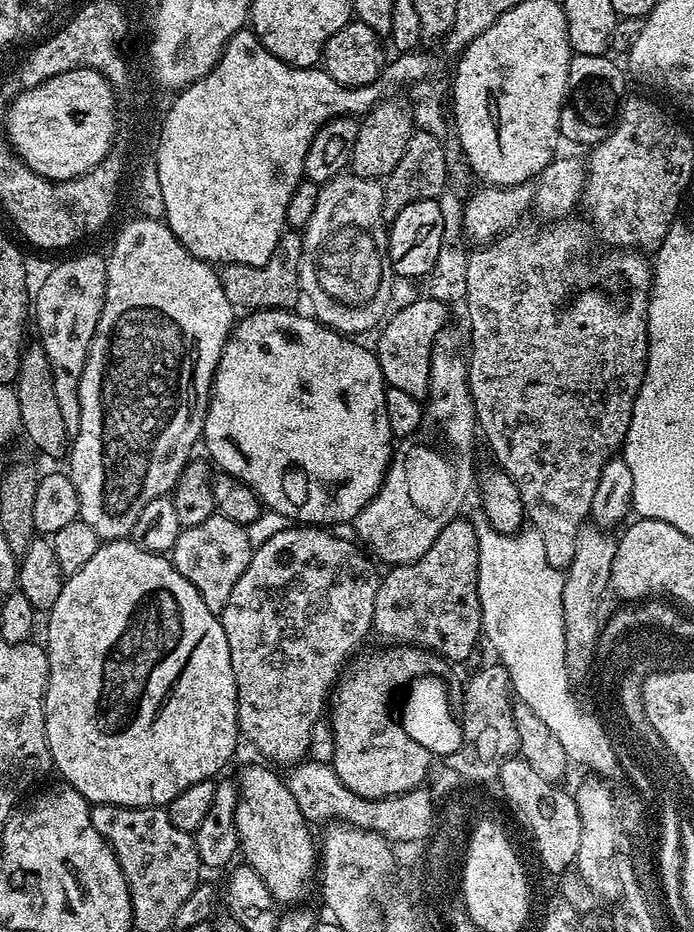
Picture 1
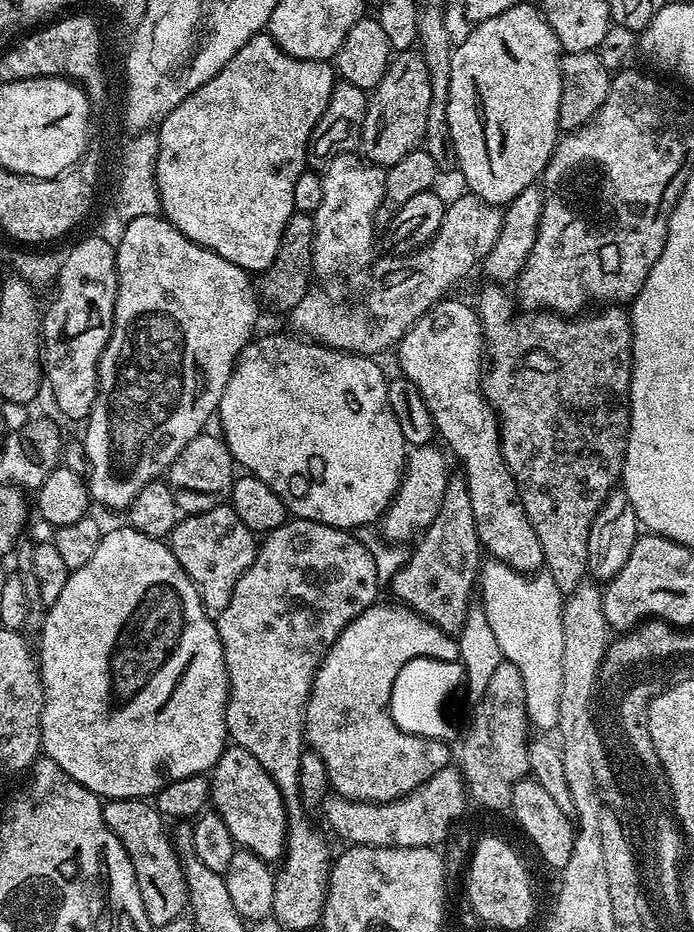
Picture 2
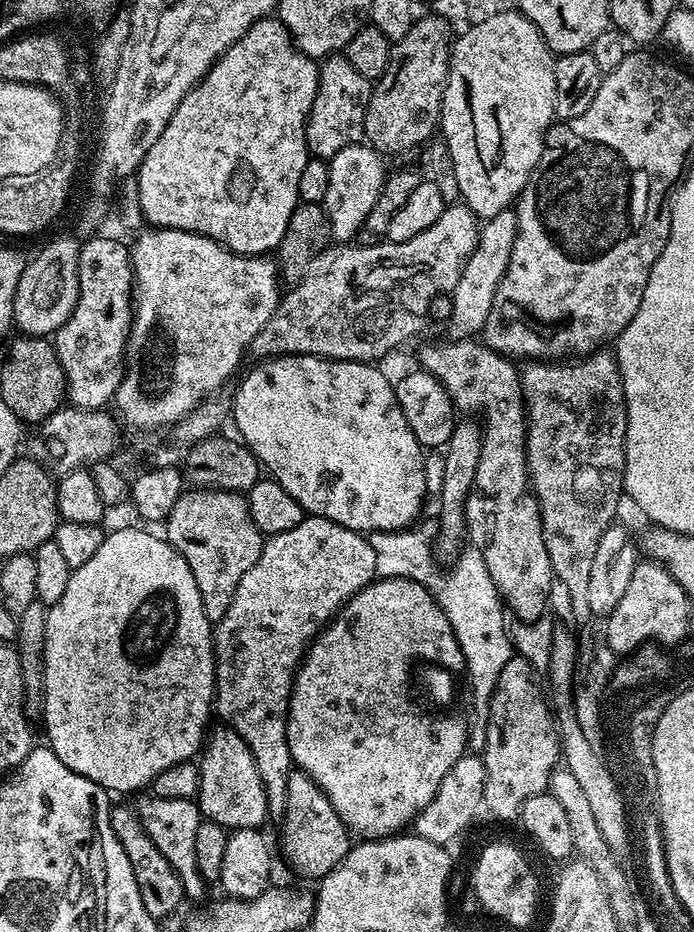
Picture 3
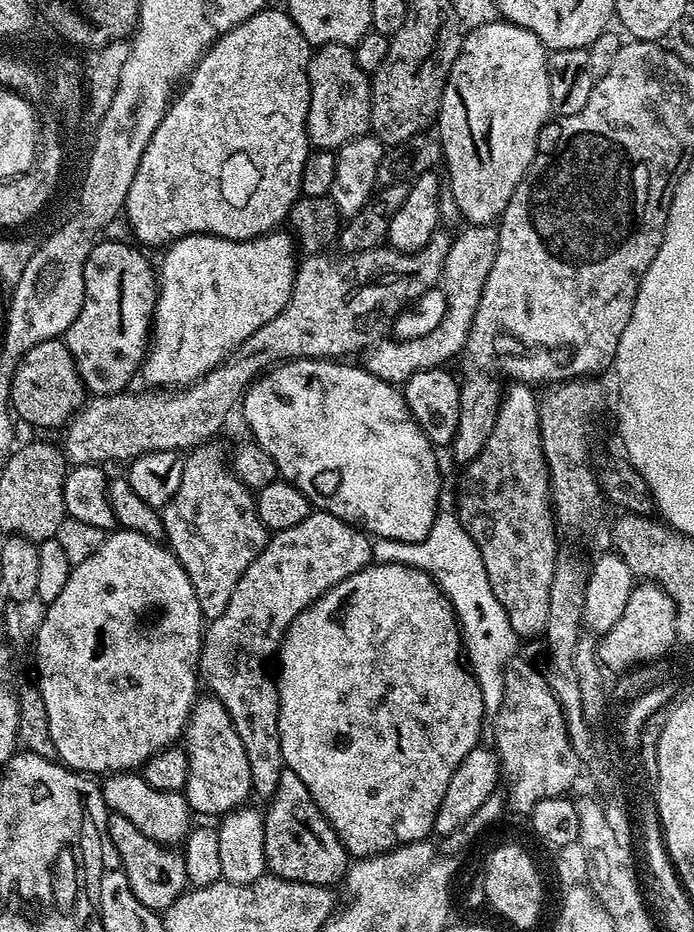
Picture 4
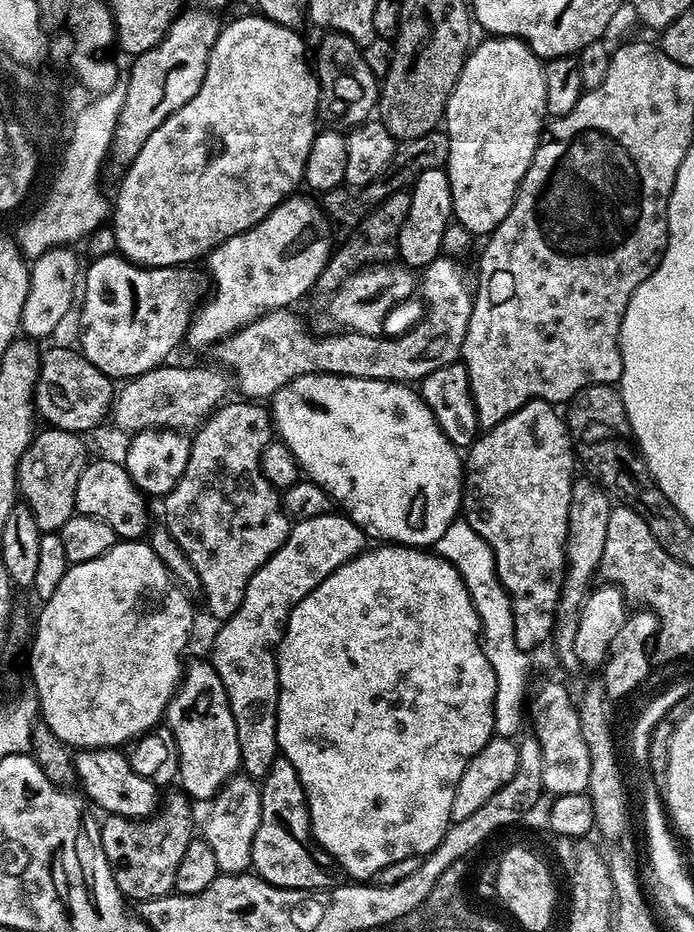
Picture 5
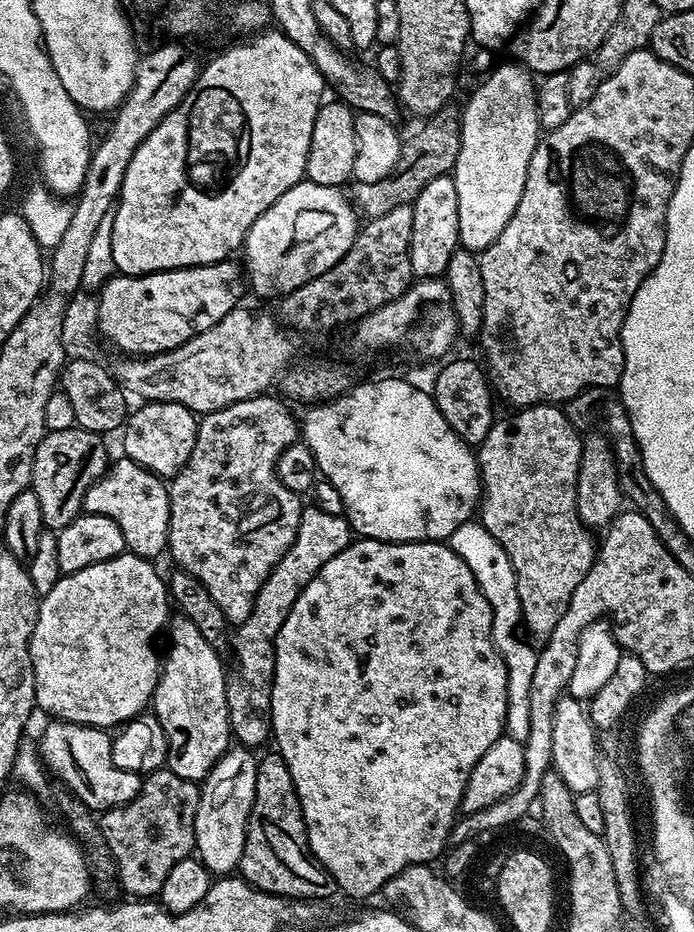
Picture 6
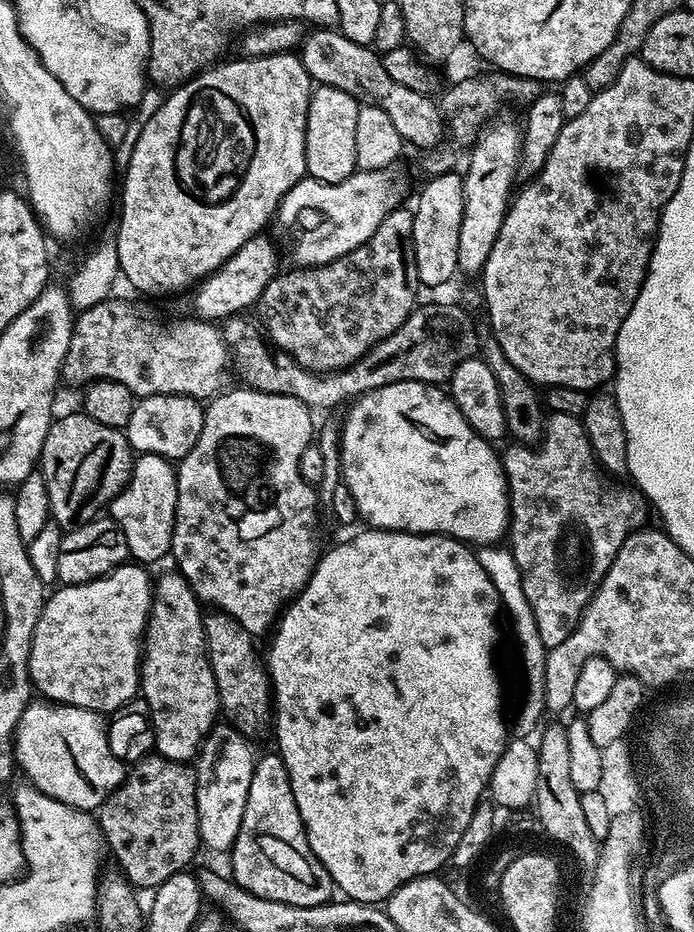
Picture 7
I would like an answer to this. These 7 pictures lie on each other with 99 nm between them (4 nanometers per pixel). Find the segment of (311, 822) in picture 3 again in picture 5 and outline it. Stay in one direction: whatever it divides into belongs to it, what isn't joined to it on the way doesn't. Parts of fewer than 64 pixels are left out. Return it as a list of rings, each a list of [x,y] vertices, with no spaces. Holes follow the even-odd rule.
[[[278,758],[260,784],[262,814],[252,843],[252,868],[279,888],[336,888],[342,883],[340,865],[329,852],[317,846],[312,838],[312,823],[308,817],[308,797],[298,782],[294,766]]]

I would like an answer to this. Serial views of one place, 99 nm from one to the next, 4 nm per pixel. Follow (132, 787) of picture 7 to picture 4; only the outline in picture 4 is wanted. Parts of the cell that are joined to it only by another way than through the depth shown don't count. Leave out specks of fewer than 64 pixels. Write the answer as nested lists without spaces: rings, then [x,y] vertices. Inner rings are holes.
[[[112,812],[107,817],[107,822],[108,837],[118,854],[134,898],[138,898],[142,906],[153,912],[163,913],[189,887],[183,855],[175,847],[160,844],[154,838],[146,838],[146,834],[142,834],[142,830],[138,830],[138,826],[130,822],[130,818],[122,818],[122,814]]]

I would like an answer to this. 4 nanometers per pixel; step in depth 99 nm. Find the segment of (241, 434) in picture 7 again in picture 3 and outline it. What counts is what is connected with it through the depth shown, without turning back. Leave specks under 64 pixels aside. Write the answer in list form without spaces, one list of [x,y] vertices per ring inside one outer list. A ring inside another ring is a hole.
[[[198,488],[181,491],[178,502],[170,510],[166,521],[168,533],[166,539],[182,558],[186,558],[186,566],[190,566],[190,574],[194,574],[194,582],[198,582],[198,594],[202,598],[202,610],[206,610],[206,618],[217,621],[223,618],[230,606],[230,598],[234,598],[234,590],[238,582],[242,582],[242,574],[258,562],[258,554],[262,554],[264,541],[263,532],[254,526],[254,518],[250,518],[248,501],[241,493],[225,492]]]

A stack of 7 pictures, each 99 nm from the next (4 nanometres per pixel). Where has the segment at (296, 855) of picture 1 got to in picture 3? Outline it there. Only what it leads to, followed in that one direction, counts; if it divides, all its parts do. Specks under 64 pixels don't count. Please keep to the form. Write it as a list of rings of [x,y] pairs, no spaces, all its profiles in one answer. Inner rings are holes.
[[[213,727],[207,733],[198,756],[198,803],[203,819],[212,820],[215,824],[222,825],[225,830],[260,828],[268,820],[268,803],[262,778],[258,778],[258,766],[254,766],[254,758],[250,754],[250,746],[242,742],[242,738],[234,729],[219,727]]]

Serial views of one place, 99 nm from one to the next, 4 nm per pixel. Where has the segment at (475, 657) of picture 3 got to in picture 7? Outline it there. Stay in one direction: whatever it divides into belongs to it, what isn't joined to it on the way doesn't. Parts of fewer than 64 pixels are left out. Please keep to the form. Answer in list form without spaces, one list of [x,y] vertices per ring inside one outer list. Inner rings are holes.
[[[484,546],[476,552],[478,562],[482,562],[482,570],[490,574],[490,582],[494,582],[494,590],[498,590],[500,603],[506,613],[506,620],[512,623],[512,636],[516,639],[516,648],[520,651],[520,660],[524,663],[524,672],[528,675],[528,693],[524,696],[524,705],[520,708],[520,717],[514,720],[514,728],[520,734],[535,733],[541,723],[540,714],[545,713],[544,706],[544,667],[548,653],[542,638],[538,634],[538,626],[534,622],[534,610],[530,610],[530,602],[526,602],[526,592],[522,590],[522,574],[518,570],[518,562],[514,562],[514,554],[508,546]]]

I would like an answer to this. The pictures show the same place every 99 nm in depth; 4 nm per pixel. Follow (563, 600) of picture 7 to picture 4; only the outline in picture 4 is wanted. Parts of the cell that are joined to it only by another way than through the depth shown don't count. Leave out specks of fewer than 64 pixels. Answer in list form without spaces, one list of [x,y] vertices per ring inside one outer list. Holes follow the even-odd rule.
[[[512,382],[507,385],[500,401],[494,430],[490,434],[486,446],[478,454],[478,458],[470,461],[463,469],[464,481],[460,484],[460,508],[458,507],[458,515],[464,524],[464,529],[468,531],[470,538],[474,538],[474,542],[482,554],[482,566],[486,566],[486,578],[490,578],[490,590],[494,590],[494,598],[498,598],[498,602],[502,602],[502,610],[506,610],[506,618],[510,618],[510,626],[518,638],[524,638],[524,636],[540,638],[544,635],[546,618],[550,618],[550,582],[554,582],[554,566],[558,555],[558,547],[556,548],[558,525],[552,511],[552,487],[548,481],[548,463],[544,457],[542,438],[540,437],[540,406],[537,393],[532,392],[535,391],[527,384]]]

